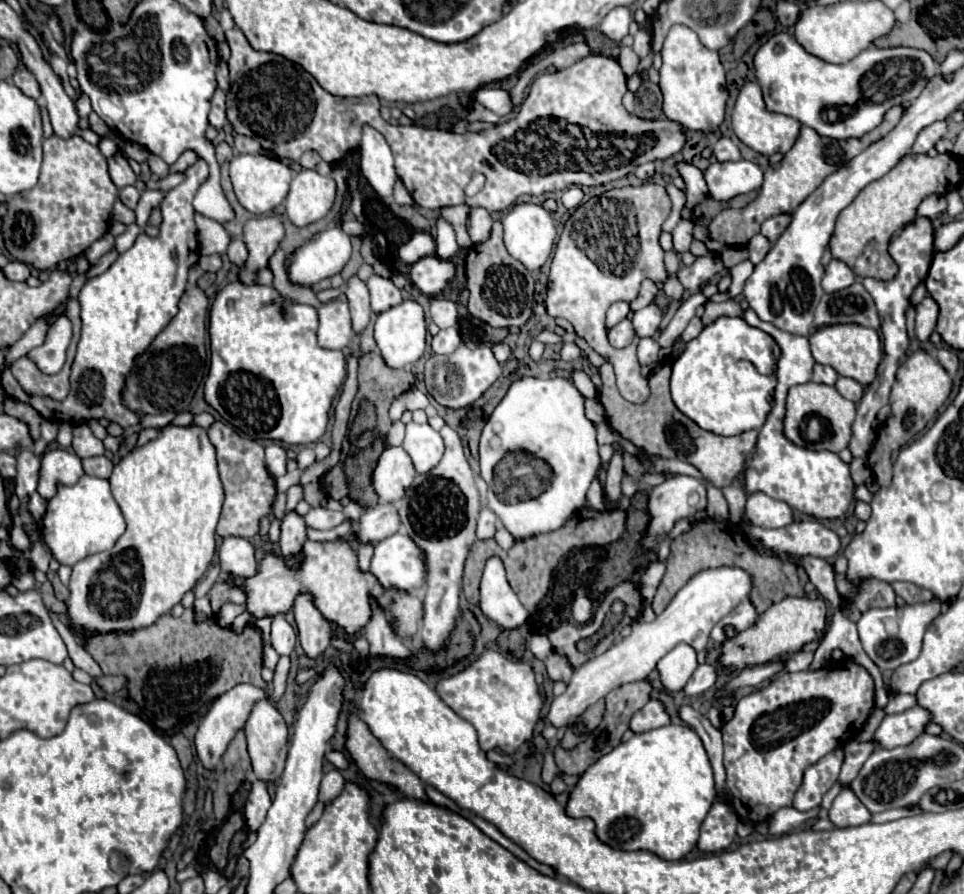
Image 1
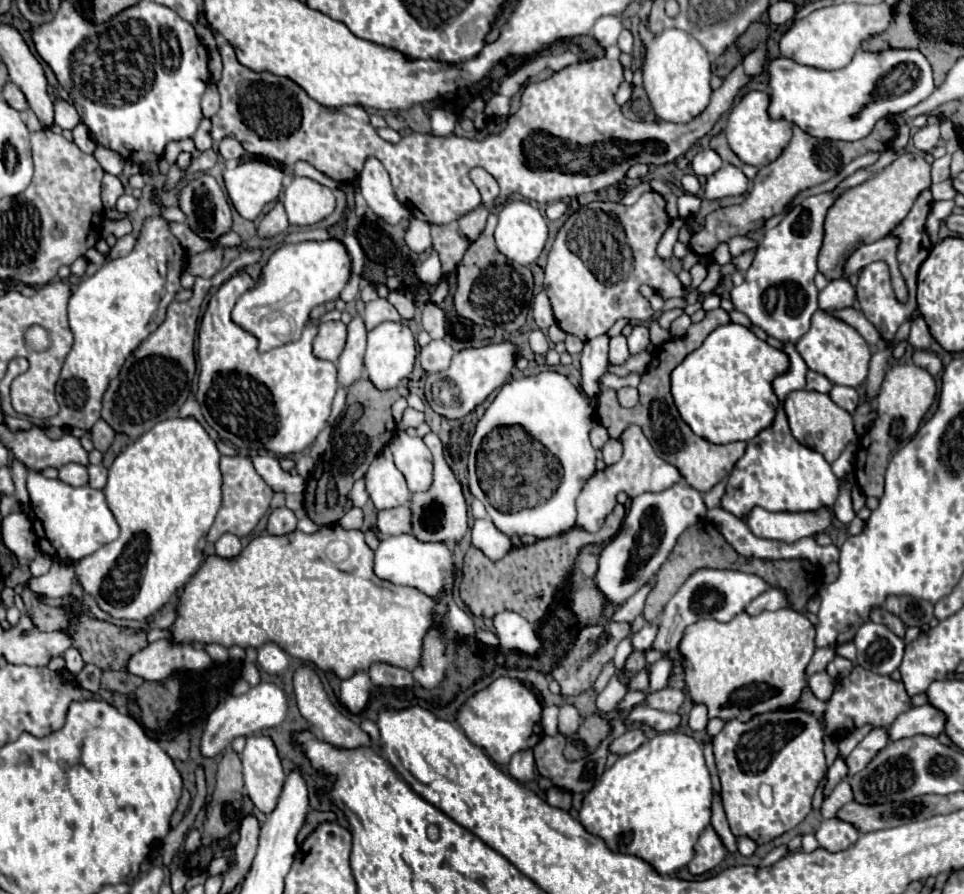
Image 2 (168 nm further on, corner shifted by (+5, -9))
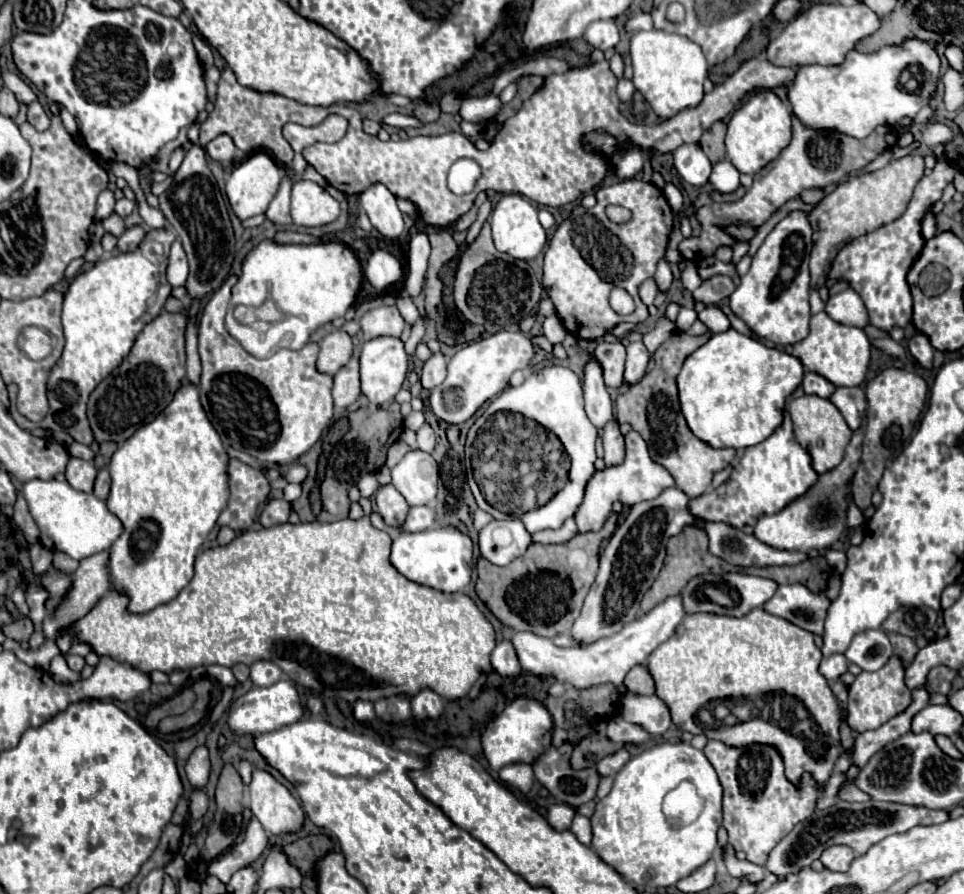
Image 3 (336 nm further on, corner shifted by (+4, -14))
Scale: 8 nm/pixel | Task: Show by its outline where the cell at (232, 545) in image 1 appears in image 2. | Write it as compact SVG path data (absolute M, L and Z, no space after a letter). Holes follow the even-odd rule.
M223 534L217 542L215 542L215 554L219 558L225 558L225 560L235 560L243 550L243 544L237 536L233 534Z

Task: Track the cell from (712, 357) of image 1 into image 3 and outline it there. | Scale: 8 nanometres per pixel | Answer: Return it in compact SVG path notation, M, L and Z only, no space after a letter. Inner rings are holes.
M728 329L724 333L712 335L700 349L696 349L692 355L686 357L682 371L678 375L680 409L692 433L710 447L746 449L762 443L774 433L774 429L780 427L784 419L786 399L796 391L802 377L804 377L804 365L798 357L786 351L764 347L762 343L754 341L748 335L742 335L736 329Z

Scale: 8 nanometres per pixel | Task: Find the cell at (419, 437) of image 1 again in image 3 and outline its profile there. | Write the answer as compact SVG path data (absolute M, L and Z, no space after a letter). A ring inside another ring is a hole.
M414 449L392 469L392 485L404 495L408 505L430 505L438 489L438 463L430 453Z

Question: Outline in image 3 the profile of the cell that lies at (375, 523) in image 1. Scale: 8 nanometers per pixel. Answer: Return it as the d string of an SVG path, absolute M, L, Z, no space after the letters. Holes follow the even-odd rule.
M412 507L404 523L404 531L414 533L414 531L424 531L424 529L438 529L434 527L434 523L436 523L436 515L430 507Z

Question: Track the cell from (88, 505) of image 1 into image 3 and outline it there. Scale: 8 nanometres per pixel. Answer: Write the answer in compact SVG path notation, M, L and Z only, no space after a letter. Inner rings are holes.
M32 479L24 485L22 495L28 503L30 515L40 527L40 533L46 537L40 541L48 549L64 551L78 561L108 549L122 533L120 519L108 511L104 501L100 501L96 495L76 491L68 481Z

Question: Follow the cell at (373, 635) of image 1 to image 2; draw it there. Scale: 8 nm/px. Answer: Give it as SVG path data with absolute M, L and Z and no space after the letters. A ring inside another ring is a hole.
M373 662L369 666L369 678L377 686L397 686L397 688L411 688L415 684L413 676L405 668L391 666L387 662Z

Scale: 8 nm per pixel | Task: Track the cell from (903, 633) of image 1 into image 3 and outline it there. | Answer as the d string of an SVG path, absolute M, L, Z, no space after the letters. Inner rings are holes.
M882 629L858 633L846 651L848 661L856 663L864 671L878 671L886 665L890 655L894 655L894 649L888 641L888 635Z

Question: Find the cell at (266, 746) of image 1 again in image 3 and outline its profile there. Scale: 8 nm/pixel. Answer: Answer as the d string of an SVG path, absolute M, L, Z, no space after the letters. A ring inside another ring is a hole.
M254 771L250 783L252 813L270 835L300 833L306 813L300 801L270 773Z

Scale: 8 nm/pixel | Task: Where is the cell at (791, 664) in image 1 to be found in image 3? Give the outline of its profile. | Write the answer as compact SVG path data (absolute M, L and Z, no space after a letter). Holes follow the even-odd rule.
M828 655L820 663L820 673L828 681L836 681L846 671L848 671L848 659L844 655Z

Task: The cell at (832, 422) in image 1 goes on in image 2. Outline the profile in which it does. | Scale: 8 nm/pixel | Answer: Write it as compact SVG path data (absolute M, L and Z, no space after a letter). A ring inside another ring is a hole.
M809 390L791 392L785 400L785 414L789 414L789 428L791 428L793 436L801 444L809 446L811 450L821 452L827 462L837 460L847 444L851 444L851 442L855 444L859 440L851 414L847 410L839 408L827 394L809 392Z

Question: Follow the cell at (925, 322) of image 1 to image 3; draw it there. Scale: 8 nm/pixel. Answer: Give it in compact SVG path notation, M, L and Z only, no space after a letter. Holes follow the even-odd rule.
M916 333L916 335L908 341L908 351L910 351L910 355L916 359L916 363L918 363L920 367L932 369L932 353L934 353L934 349L932 349L932 345L930 345L930 341L928 341L926 335Z

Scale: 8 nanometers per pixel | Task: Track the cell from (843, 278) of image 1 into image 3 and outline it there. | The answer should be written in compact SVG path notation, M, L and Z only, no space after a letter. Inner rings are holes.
M850 287L828 299L826 313L838 323L858 327L858 329L864 329L870 323L866 305L862 303L860 295L856 291L852 291Z

